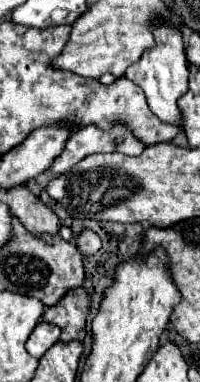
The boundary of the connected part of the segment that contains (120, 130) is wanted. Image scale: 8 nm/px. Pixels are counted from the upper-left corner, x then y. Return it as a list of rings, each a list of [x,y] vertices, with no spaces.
[[[115,122],[115,126],[111,126],[109,130],[101,130],[97,126],[85,126],[81,130],[77,130],[63,154],[53,162],[53,166],[49,168],[55,176],[65,174],[67,170],[71,170],[79,160],[97,154],[97,152],[121,152],[121,154],[129,154],[129,156],[139,156],[143,152],[145,144],[139,142],[133,132],[129,130],[129,126],[125,126],[123,122]]]

